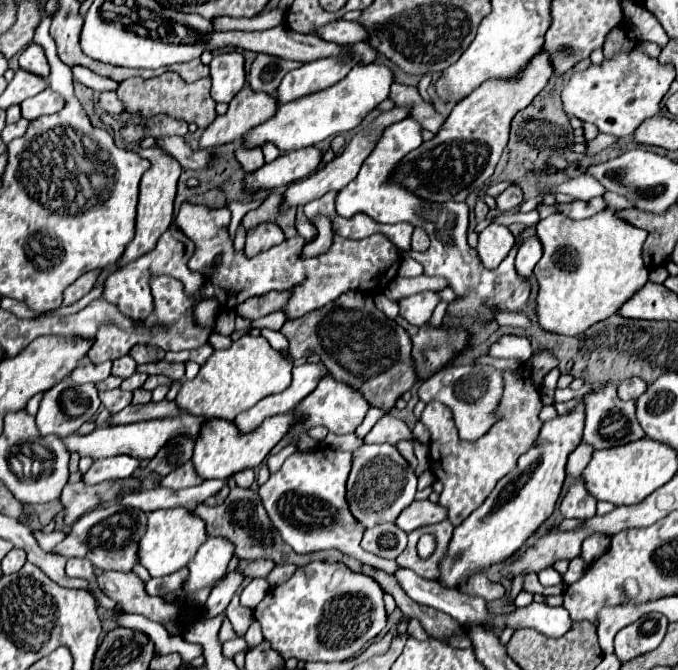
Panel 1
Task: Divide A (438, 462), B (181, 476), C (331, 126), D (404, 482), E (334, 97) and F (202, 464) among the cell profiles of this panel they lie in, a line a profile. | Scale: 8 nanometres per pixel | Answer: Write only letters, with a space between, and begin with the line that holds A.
A
B
C E
D
F

